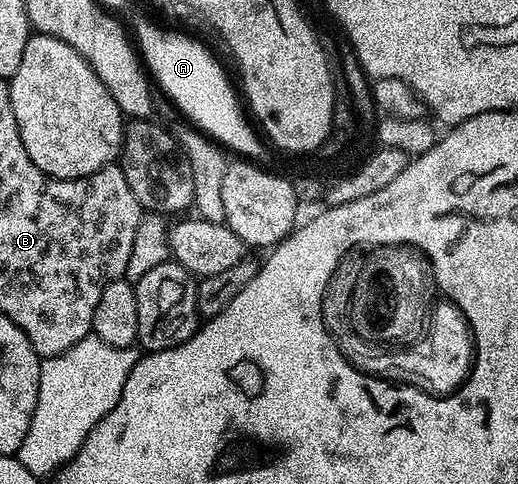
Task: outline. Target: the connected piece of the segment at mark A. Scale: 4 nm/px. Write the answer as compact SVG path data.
M155 20L149 25L140 25L140 33L134 37L134 41L147 72L159 90L161 87L202 133L210 136L223 148L240 153L238 155L247 160L264 163L268 157L267 144L262 137L260 139L256 135L257 130L254 127L253 130L244 120L241 100L239 103L225 71L202 42L195 41L184 33L171 33Z

